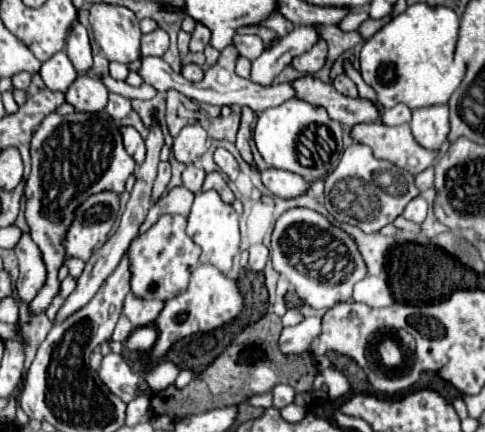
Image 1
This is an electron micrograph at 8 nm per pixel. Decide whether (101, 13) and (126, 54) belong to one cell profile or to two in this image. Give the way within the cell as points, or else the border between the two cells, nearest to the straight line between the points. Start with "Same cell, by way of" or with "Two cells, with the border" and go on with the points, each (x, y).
Same cell, by way of (112, 34)

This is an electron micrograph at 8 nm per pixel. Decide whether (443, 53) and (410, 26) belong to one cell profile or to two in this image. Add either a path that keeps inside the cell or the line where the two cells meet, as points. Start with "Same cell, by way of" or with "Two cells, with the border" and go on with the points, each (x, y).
Same cell, by way of (426, 42)

